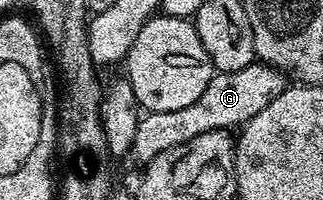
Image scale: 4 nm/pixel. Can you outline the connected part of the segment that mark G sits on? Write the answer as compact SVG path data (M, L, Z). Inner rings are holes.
M259 60L251 62L249 66L238 72L213 73L210 84L206 84L206 92L202 92L202 96L198 96L198 100L194 100L194 104L189 104L186 108L178 108L178 112L145 113L137 124L131 153L137 154L141 158L141 163L146 164L150 159L170 148L185 146L187 142L194 140L194 136L202 136L204 132L211 130L231 131L232 126L236 126L235 128L243 127L245 122L258 116L258 112L262 112L262 108L266 108L266 104L270 104L270 100L277 98L283 90L287 90L289 85L289 79L283 70L276 70L273 66L267 66Z

